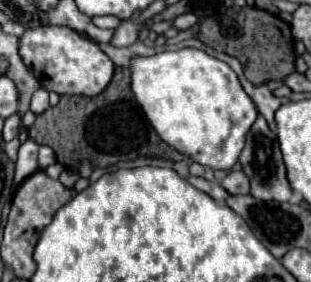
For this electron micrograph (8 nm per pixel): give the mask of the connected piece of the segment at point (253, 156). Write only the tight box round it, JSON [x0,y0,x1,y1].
[239,114,293,202]

